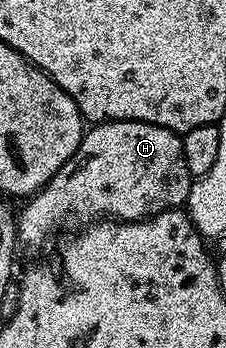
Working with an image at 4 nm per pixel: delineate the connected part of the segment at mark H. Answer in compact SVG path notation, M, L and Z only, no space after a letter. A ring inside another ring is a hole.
M111 119L99 123L83 134L76 153L72 153L69 161L50 178L41 191L25 200L26 208L17 212L19 244L23 248L38 247L49 235L56 234L58 227L65 223L78 223L81 219L90 221L95 217L105 217L110 221L124 223L151 219L153 215L181 208L190 195L191 182L192 176L184 161L182 135L179 132L131 119Z

